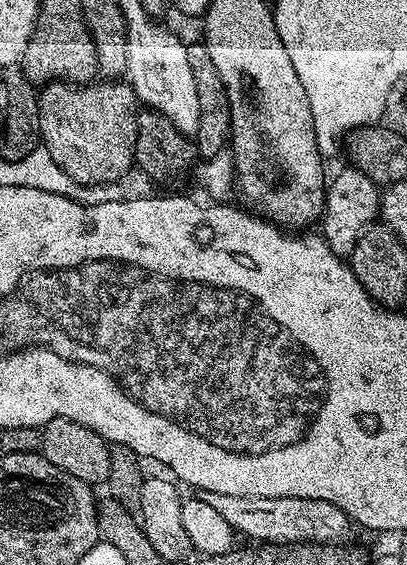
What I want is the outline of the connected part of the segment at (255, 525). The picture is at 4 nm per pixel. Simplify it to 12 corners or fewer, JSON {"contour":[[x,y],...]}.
{"contour":[[203,493],[236,534],[294,547],[343,543],[339,507],[300,497]]}

